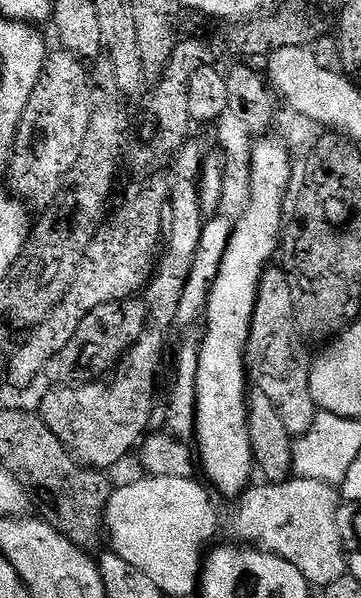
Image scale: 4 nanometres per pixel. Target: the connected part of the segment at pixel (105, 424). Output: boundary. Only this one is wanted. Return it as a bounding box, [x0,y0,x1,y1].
[39,139,207,471]

